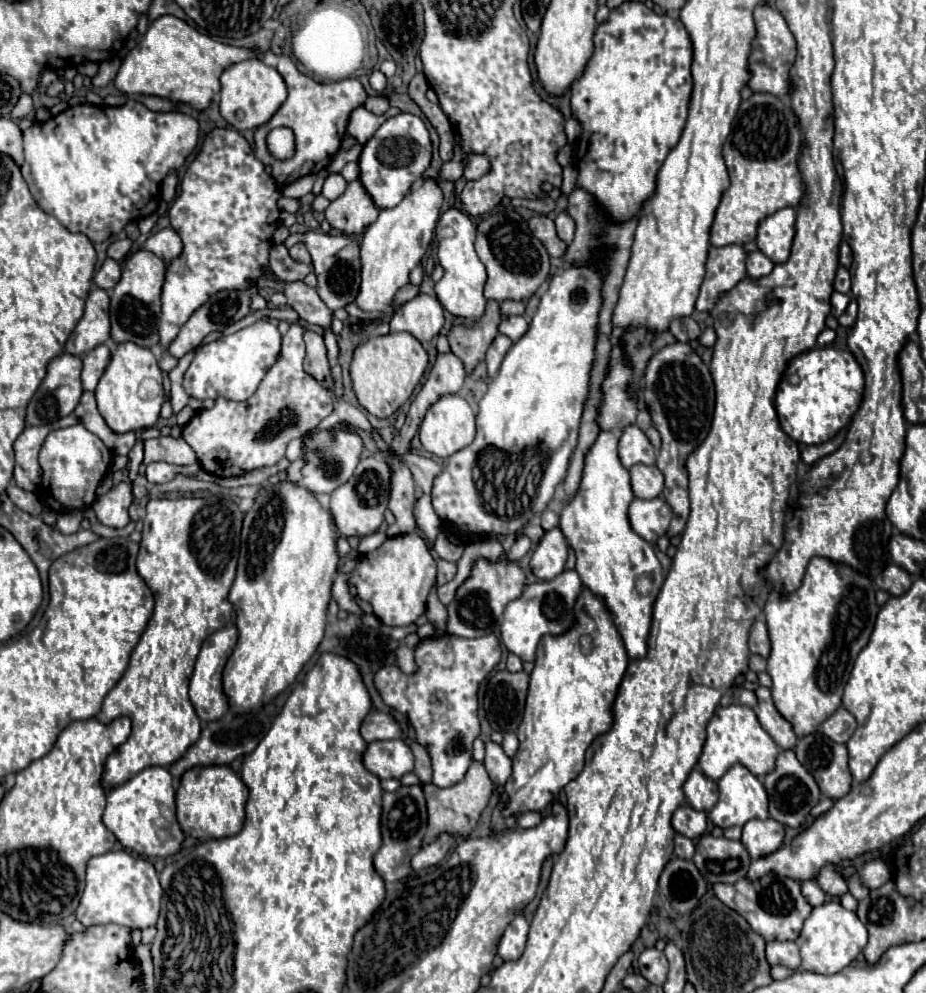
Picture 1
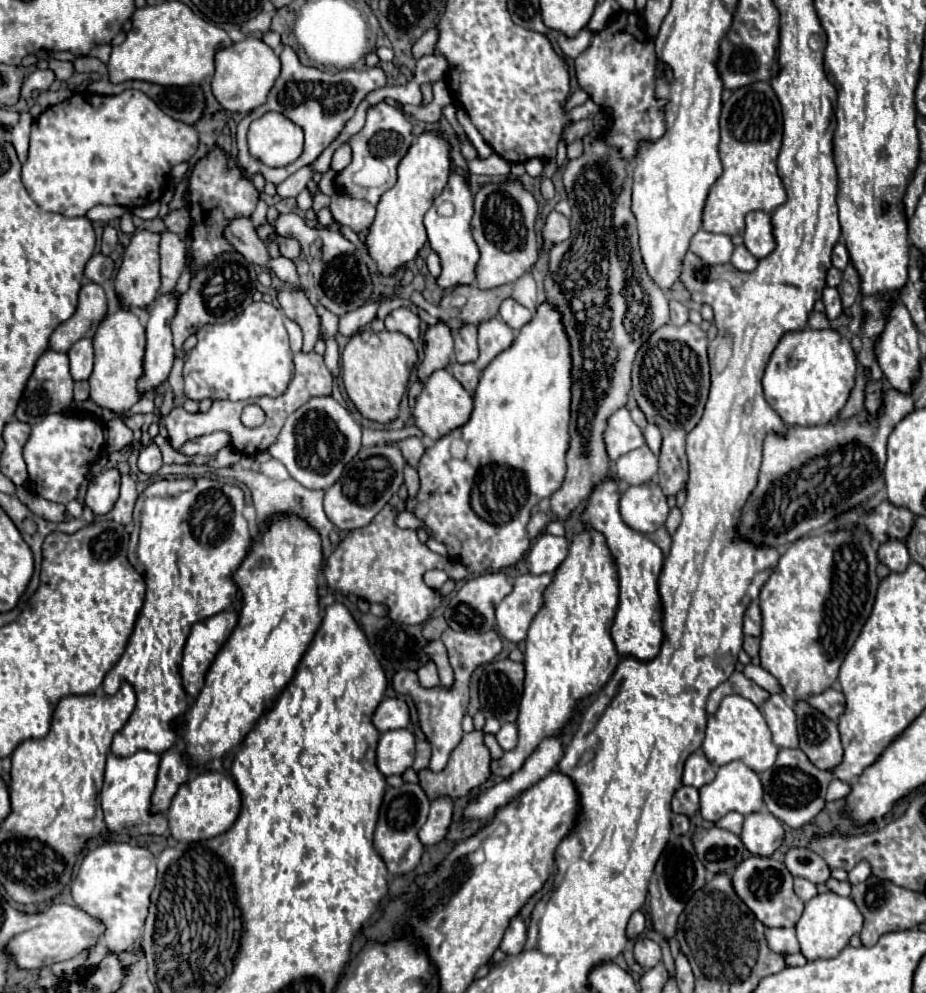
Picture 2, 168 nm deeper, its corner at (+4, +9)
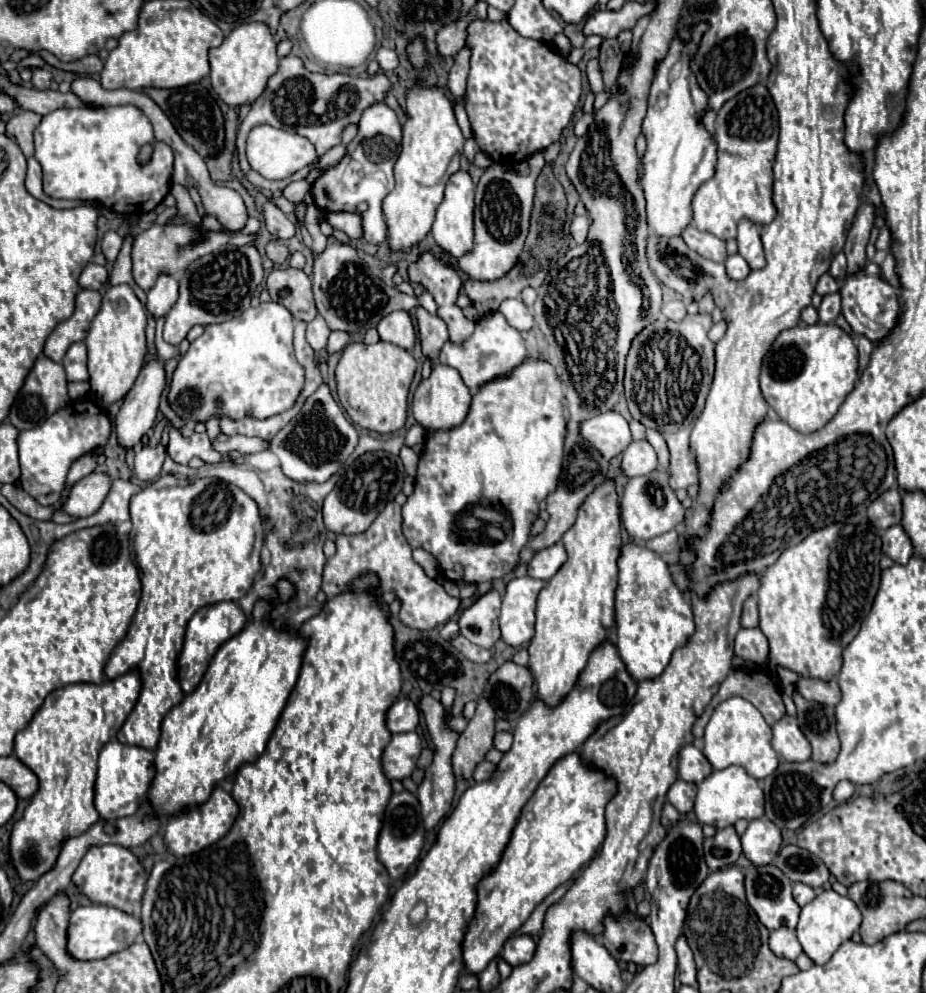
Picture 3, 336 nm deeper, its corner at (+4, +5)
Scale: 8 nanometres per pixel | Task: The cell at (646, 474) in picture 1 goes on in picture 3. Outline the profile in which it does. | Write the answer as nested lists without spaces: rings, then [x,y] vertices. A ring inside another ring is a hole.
[[[632,442],[622,456],[622,474],[626,478],[634,478],[634,476],[644,476],[650,474],[658,468],[658,460],[656,460],[656,452],[654,448],[646,442]]]

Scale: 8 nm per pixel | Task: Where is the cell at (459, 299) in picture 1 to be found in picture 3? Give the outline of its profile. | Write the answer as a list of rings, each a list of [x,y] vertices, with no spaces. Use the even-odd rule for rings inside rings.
[[[458,170],[450,176],[444,192],[444,202],[436,210],[436,220],[432,224],[432,236],[436,244],[450,254],[452,258],[462,258],[462,254],[468,254],[474,245],[474,184],[468,176],[468,172]]]

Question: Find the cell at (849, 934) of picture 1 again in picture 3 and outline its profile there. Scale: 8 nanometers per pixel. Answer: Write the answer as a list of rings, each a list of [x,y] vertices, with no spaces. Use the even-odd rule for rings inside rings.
[[[828,890],[828,892],[822,892],[820,896],[816,896],[810,904],[806,904],[802,908],[800,920],[796,926],[796,934],[802,944],[804,954],[814,964],[826,964],[832,958],[832,954],[840,948],[840,944],[844,944],[852,938],[852,934],[860,928],[860,924],[862,924],[862,914],[860,914],[858,906],[848,896],[840,896],[834,890]]]

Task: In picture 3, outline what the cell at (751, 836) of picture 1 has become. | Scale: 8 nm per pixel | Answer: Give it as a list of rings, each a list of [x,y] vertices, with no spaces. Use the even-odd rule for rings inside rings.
[[[768,818],[750,820],[746,832],[742,834],[744,856],[756,866],[770,864],[776,858],[780,844],[782,844],[780,828]]]

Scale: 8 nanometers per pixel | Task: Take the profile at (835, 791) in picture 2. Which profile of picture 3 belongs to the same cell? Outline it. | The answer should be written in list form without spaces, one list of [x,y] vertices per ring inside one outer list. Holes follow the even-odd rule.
[[[842,780],[842,782],[838,782],[838,786],[834,788],[834,800],[836,800],[838,804],[842,804],[842,802],[846,802],[846,800],[852,798],[852,792],[854,792],[854,786],[852,786],[848,780]]]

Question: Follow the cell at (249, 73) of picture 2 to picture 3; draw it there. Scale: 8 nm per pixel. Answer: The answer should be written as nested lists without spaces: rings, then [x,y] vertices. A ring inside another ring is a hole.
[[[262,22],[242,24],[224,38],[222,46],[210,50],[212,88],[228,106],[238,108],[244,104],[252,104],[262,96],[266,82],[278,70],[278,60],[280,58],[276,54],[276,42],[268,26]]]

